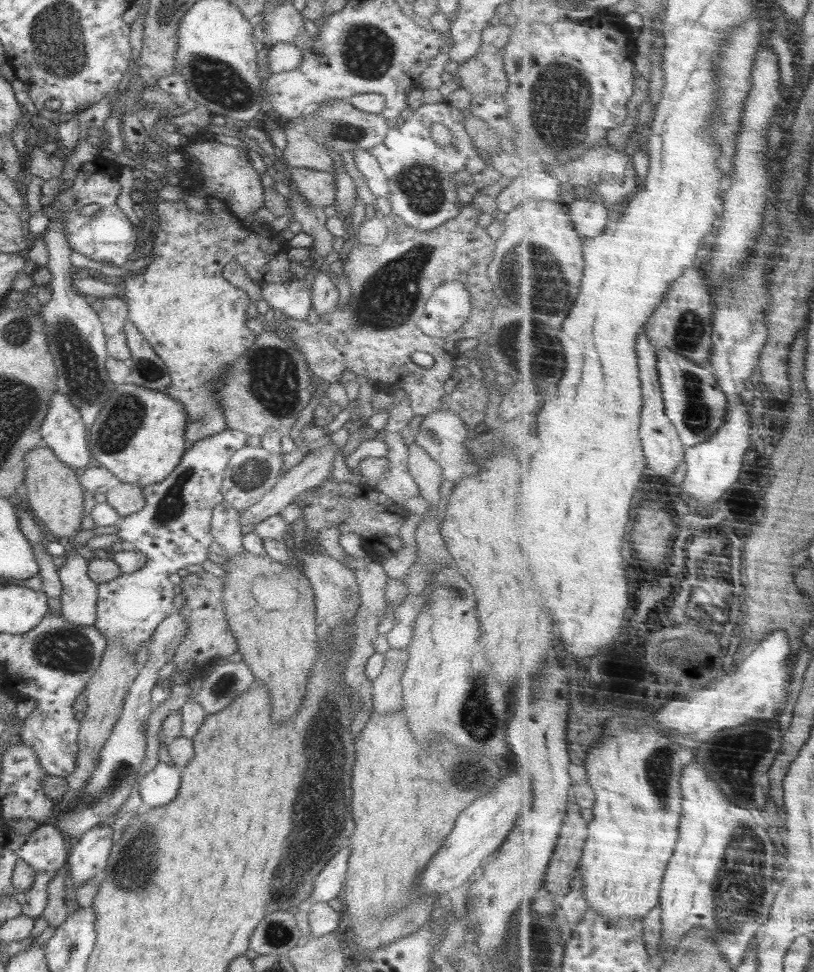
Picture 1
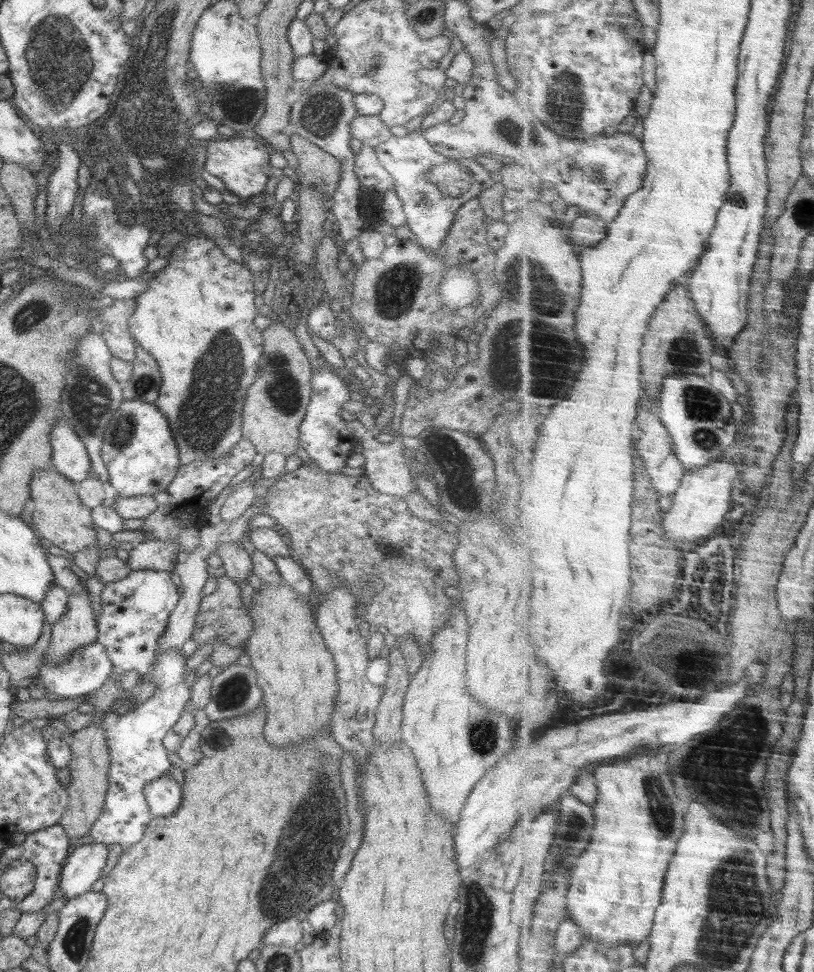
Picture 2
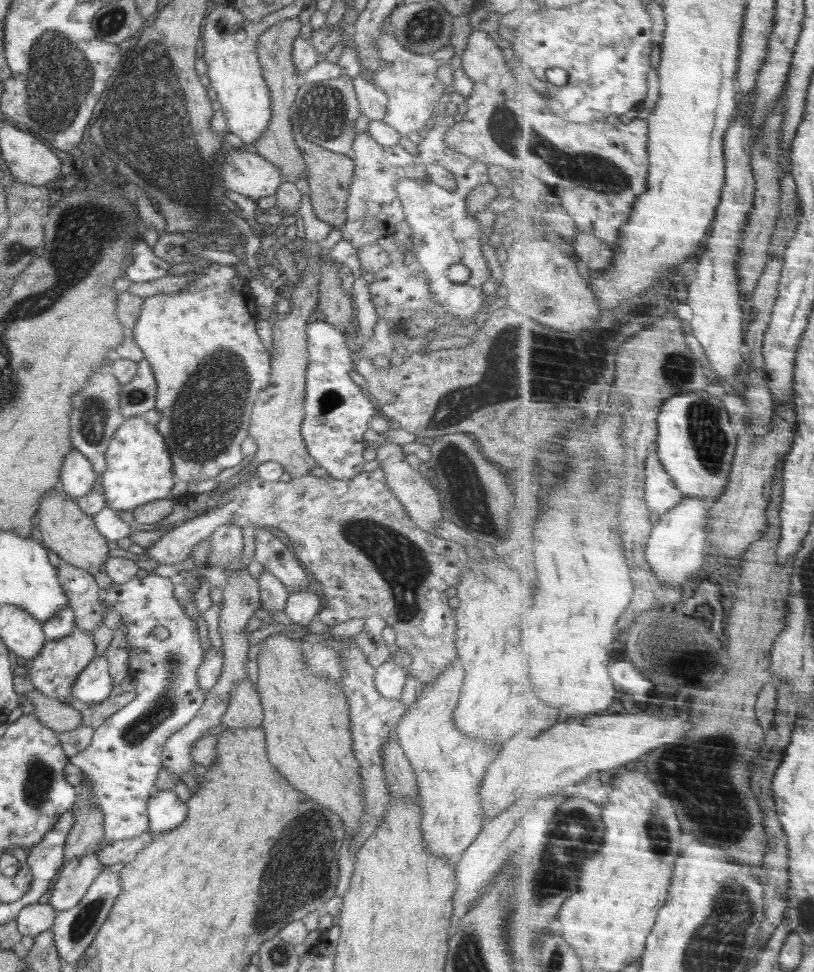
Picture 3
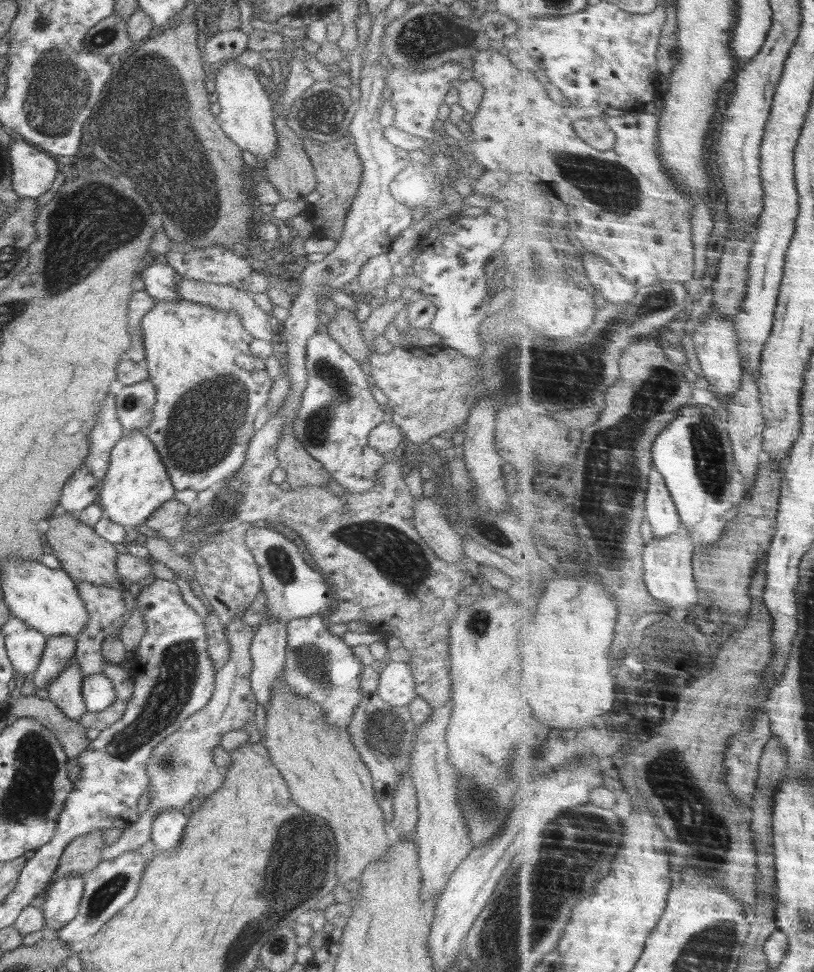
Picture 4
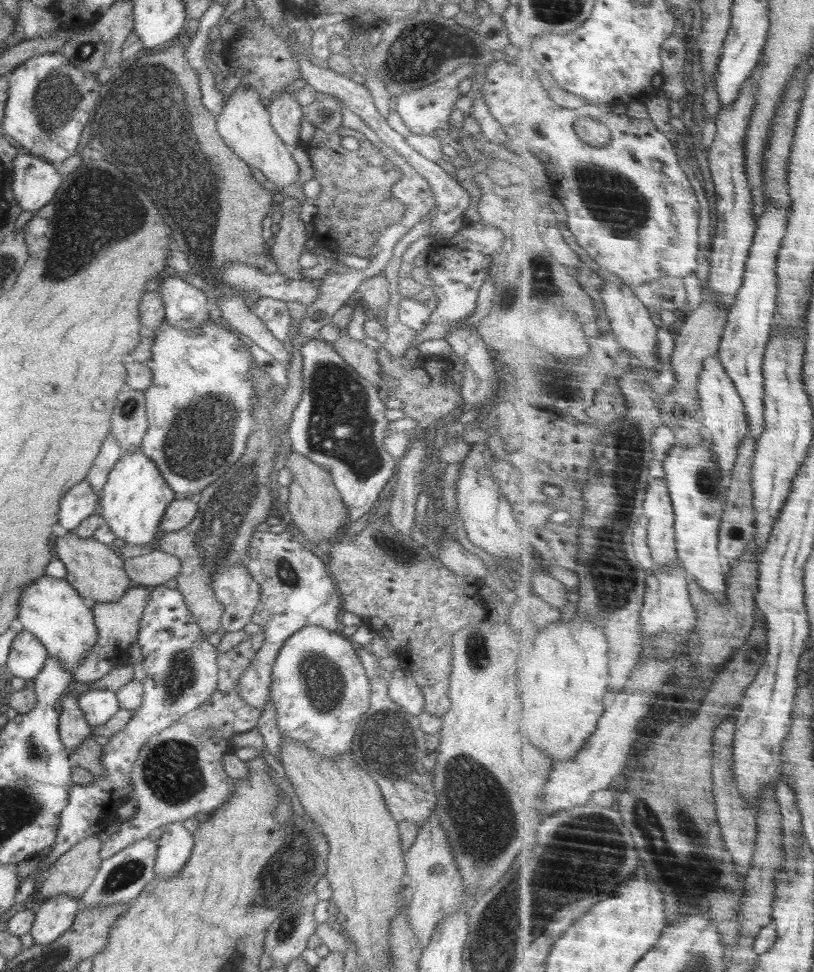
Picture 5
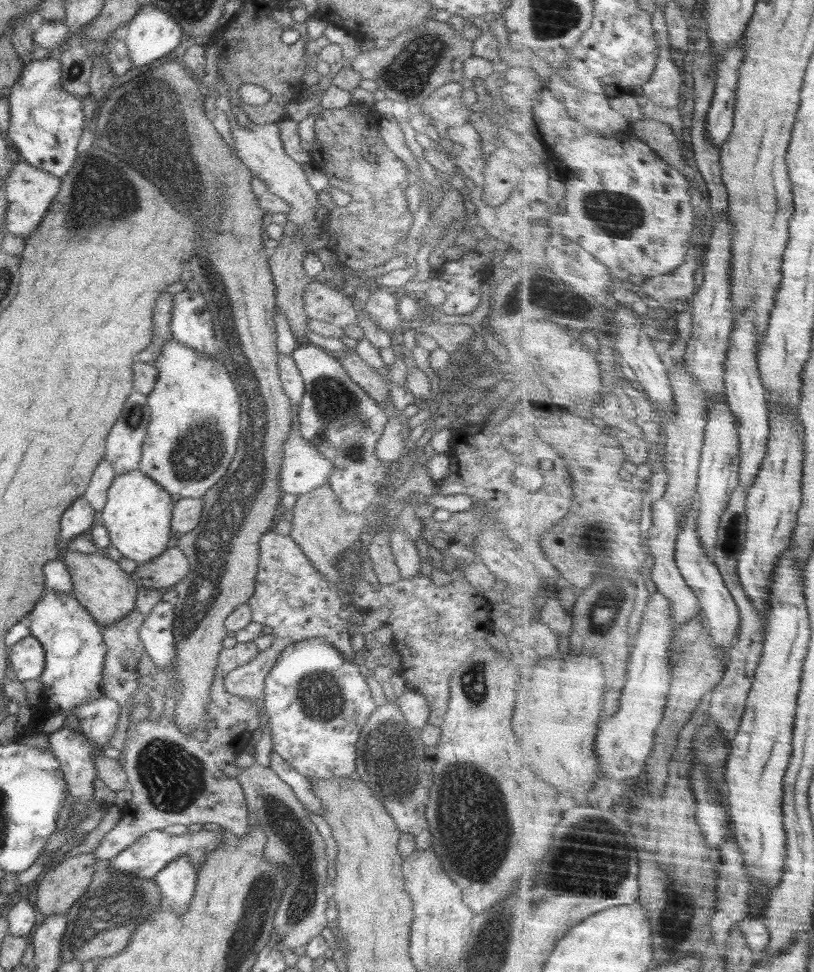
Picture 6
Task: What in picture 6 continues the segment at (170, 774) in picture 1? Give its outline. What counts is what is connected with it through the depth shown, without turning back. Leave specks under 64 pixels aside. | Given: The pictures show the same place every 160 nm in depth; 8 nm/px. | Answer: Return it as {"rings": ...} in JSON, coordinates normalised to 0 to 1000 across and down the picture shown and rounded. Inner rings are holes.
{"rings":[[[224,880],[205,887],[189,904],[206,932],[211,932],[219,940],[226,940],[229,932],[233,932],[242,908],[241,893],[235,883]]]}

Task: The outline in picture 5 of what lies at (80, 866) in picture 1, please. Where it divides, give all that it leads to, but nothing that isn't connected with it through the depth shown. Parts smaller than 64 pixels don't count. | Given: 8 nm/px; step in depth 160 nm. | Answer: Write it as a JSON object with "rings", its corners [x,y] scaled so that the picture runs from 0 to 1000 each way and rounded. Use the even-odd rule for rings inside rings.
{"rings":[[[69,921],[54,926],[50,933],[42,936],[43,947],[37,961],[44,972],[57,973],[66,969],[77,959],[81,959],[90,951],[98,936],[98,930],[86,921]]]}

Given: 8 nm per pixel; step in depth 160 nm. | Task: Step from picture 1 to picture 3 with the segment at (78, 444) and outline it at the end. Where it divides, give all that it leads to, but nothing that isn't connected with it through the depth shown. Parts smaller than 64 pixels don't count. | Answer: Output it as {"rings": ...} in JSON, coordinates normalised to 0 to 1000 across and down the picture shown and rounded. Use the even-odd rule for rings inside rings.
{"rings":[[[93,461],[77,471],[74,494],[74,503],[91,514],[122,501],[113,476]]]}

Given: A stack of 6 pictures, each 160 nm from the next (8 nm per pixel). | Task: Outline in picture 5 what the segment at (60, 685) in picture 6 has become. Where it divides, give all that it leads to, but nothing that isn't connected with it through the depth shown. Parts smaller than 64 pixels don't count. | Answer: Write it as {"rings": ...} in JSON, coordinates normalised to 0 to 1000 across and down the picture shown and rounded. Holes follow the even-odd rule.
{"rings":[[[55,591],[27,606],[21,637],[32,650],[52,660],[59,675],[69,677],[81,687],[91,706],[93,687],[98,687],[98,681],[120,660],[122,651],[112,622],[80,595],[64,595]]]}

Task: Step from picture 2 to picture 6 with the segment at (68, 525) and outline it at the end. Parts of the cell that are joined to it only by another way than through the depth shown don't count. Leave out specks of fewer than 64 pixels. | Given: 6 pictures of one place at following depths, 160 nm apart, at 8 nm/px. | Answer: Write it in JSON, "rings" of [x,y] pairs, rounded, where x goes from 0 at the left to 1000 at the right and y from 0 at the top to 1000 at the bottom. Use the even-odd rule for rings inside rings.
{"rings":[[[86,560],[77,561],[77,564],[77,579],[82,582],[90,601],[87,611],[106,624],[115,638],[119,638],[123,644],[133,644],[157,634],[166,624],[170,604],[161,592],[150,586],[145,578],[136,576],[128,567],[103,570],[90,567]]]}

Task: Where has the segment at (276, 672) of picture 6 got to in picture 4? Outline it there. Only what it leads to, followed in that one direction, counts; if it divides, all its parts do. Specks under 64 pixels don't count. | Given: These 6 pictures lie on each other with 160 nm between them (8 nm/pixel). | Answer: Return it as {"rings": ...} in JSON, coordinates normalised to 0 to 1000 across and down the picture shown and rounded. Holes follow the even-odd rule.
{"rings":[[[393,633],[360,636],[351,643],[351,682],[345,698],[366,718],[376,718],[396,728],[402,746],[425,750],[445,720],[442,693],[447,683],[420,656],[404,651],[402,639]]]}

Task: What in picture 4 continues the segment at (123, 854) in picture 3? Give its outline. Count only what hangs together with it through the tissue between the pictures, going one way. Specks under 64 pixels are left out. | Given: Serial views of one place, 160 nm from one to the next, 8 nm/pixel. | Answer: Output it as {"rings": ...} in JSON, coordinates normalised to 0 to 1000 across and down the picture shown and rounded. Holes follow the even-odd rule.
{"rings":[[[295,635],[275,645],[283,662],[283,677],[265,693],[258,721],[249,730],[232,737],[216,753],[187,771],[186,780],[177,789],[182,798],[182,816],[187,819],[182,832],[171,837],[171,843],[150,857],[145,865],[125,871],[124,885],[138,885],[166,873],[177,874],[179,866],[186,863],[190,837],[204,832],[224,833],[226,827],[231,827],[237,821],[248,824],[276,805],[275,794],[262,783],[262,772],[275,755],[297,750],[307,740],[312,740],[316,720],[308,709],[311,680],[306,671],[313,650]]]}

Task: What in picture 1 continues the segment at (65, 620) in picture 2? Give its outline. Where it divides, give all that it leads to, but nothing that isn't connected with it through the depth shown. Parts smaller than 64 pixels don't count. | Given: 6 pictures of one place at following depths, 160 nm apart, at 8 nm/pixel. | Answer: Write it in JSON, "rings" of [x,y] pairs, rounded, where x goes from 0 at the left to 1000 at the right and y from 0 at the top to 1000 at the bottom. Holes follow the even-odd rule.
{"rings":[[[90,566],[70,585],[77,603],[72,613],[75,630],[91,644],[117,641],[120,601],[109,594],[107,582],[108,577]]]}

